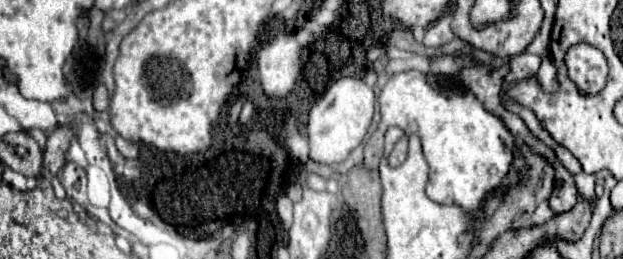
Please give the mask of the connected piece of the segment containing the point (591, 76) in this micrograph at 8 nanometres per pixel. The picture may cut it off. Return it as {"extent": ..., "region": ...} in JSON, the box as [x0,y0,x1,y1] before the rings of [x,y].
{"extent":[565,43,607,95],"region":[[[579,43],[567,51],[565,61],[567,61],[569,77],[577,83],[581,93],[595,95],[605,87],[607,59],[599,49],[587,43]]]}

